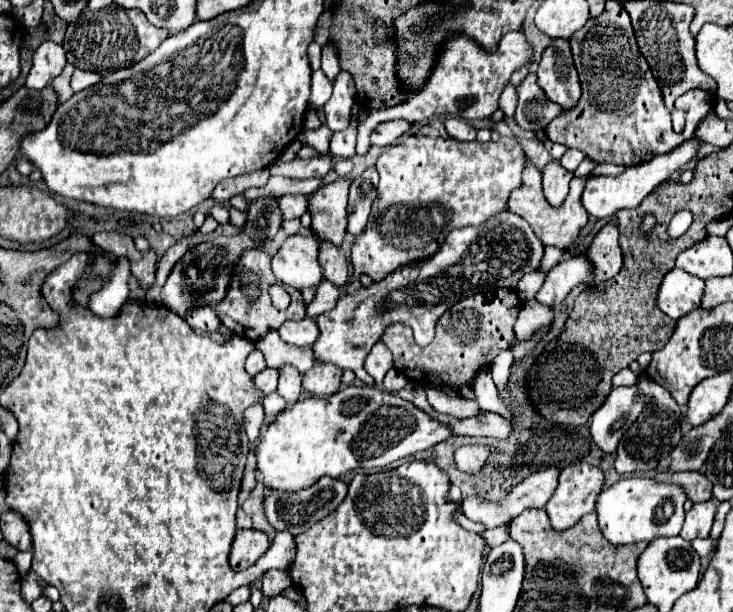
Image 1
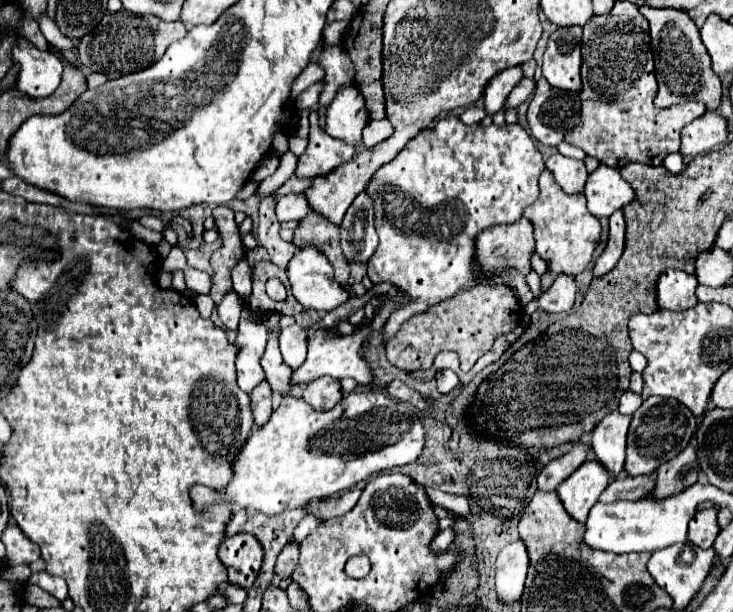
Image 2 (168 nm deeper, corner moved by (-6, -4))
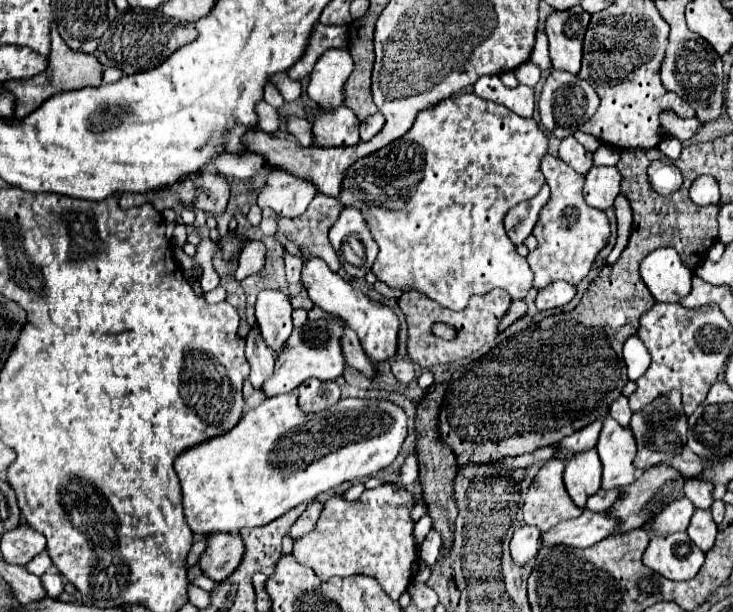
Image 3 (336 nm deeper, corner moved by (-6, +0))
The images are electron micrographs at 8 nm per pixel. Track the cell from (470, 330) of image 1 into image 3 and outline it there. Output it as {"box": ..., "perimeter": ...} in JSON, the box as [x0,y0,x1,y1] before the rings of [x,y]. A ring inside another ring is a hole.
{"box":[399,289,511,371],"perimeter":[[[493,289],[491,293],[483,297],[473,297],[463,311],[449,311],[443,309],[441,305],[435,305],[433,301],[427,301],[421,293],[405,293],[399,299],[399,309],[405,315],[407,321],[407,355],[411,357],[413,363],[417,363],[421,369],[431,371],[435,365],[449,365],[453,361],[471,357],[471,353],[479,351],[481,347],[493,343],[497,337],[497,325],[501,319],[507,315],[507,309],[511,305],[511,297],[503,289]],[[435,323],[447,323],[451,325],[457,335],[455,339],[441,339],[433,333]]]}

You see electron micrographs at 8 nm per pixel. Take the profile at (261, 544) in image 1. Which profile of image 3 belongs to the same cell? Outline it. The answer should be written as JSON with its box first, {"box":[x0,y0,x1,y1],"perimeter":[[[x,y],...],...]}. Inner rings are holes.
{"box":[197,533,245,581],"perimeter":[[[215,533],[213,537],[209,537],[209,545],[199,557],[197,565],[213,581],[225,581],[239,569],[243,555],[245,545],[239,533]]]}

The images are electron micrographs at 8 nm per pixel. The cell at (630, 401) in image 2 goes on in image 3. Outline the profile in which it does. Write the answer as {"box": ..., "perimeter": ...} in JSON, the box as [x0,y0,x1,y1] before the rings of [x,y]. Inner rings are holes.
{"box":[609,397,631,423],"perimeter":[[[619,397],[613,407],[609,409],[609,415],[619,421],[619,423],[629,423],[631,421],[631,407],[629,407],[629,399],[627,397]]]}

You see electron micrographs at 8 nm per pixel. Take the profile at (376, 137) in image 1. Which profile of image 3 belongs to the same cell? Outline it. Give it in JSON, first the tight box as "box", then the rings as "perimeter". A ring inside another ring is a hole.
{"box":[361,113,385,141],"perimeter":[[[375,113],[371,117],[367,117],[363,123],[361,123],[361,141],[369,141],[373,139],[385,125],[385,117],[381,113]]]}

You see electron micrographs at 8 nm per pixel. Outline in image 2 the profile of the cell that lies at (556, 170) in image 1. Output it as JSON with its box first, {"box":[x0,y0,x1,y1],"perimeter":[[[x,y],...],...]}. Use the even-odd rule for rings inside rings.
{"box":[547,153,587,193],"perimeter":[[[555,153],[547,159],[547,169],[553,171],[557,183],[561,185],[561,189],[565,193],[573,193],[573,191],[583,191],[583,185],[587,181],[587,171],[585,171],[585,163],[565,157],[561,153]]]}

